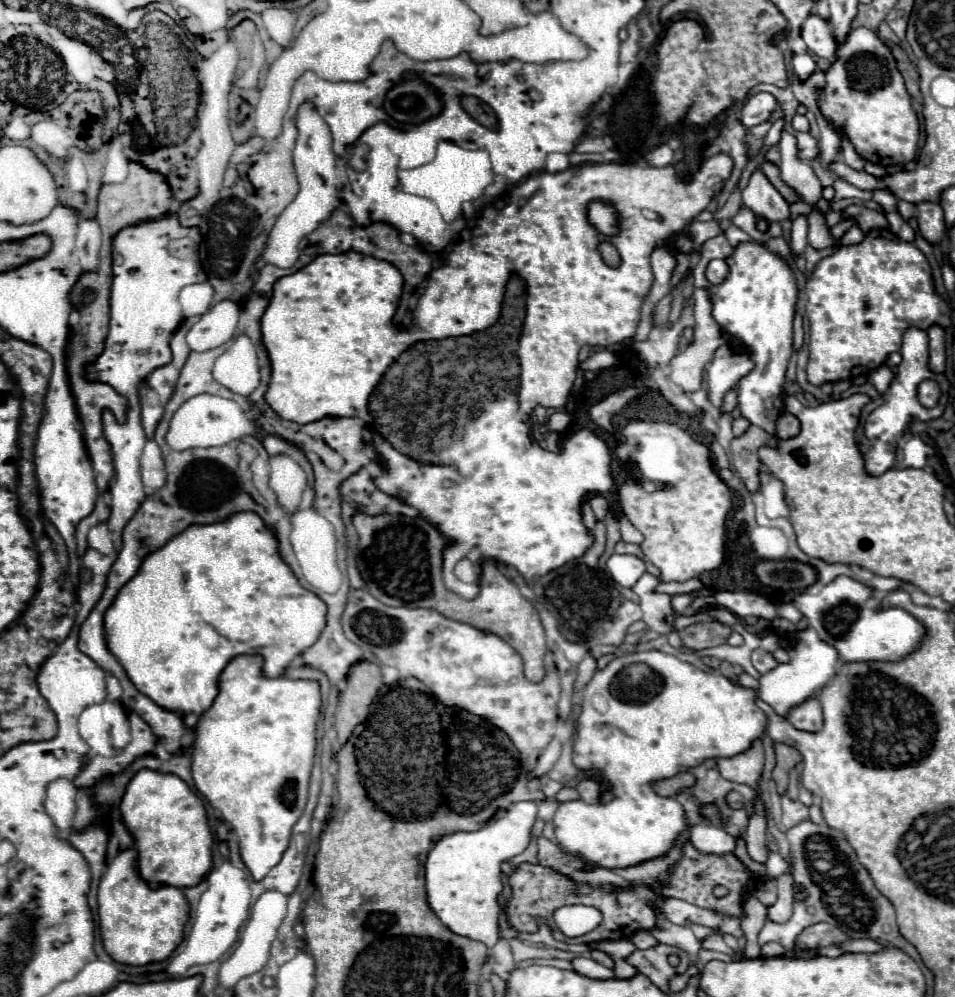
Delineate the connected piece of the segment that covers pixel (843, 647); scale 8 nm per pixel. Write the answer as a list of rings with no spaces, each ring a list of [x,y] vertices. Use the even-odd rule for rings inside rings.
[[[836,577],[832,583],[820,587],[818,591],[796,595],[792,603],[810,621],[820,639],[836,647],[844,663],[902,659],[920,645],[920,639],[924,637],[924,627],[918,619],[914,619],[908,611],[902,609],[890,607],[884,611],[862,611],[862,605],[872,597],[874,593],[870,587],[850,577]]]

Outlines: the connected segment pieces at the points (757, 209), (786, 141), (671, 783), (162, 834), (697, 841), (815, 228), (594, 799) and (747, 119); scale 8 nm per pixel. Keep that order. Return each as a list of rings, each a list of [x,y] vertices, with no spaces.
[[[756,169],[748,181],[748,187],[742,193],[742,205],[750,209],[756,217],[756,229],[760,233],[768,231],[768,225],[774,221],[790,219],[790,209],[784,197],[772,187],[760,169]]]
[[[782,131],[780,133],[780,177],[786,185],[798,191],[798,195],[814,205],[822,197],[822,185],[818,177],[814,175],[812,167],[808,163],[802,163],[798,159],[798,141],[792,133]]]
[[[684,771],[684,773],[678,773],[678,775],[670,777],[670,779],[656,781],[656,783],[652,785],[652,789],[654,789],[660,797],[674,797],[678,791],[682,791],[682,789],[686,789],[686,787],[692,787],[694,781],[696,781],[694,775],[688,773],[688,771]]]
[[[152,769],[138,771],[126,787],[120,811],[136,839],[140,875],[150,887],[194,887],[208,875],[212,869],[212,831],[206,809],[178,775]]]
[[[692,825],[690,827],[690,843],[704,853],[716,853],[724,855],[734,851],[736,839],[728,835],[726,831],[720,831],[720,827],[714,825]]]
[[[814,211],[810,213],[810,219],[808,219],[808,225],[810,225],[810,231],[808,231],[808,243],[810,247],[814,249],[824,249],[824,247],[832,247],[836,243],[836,239],[830,237],[830,229],[824,225],[824,215]]]
[[[592,779],[582,781],[578,785],[578,793],[580,793],[580,799],[584,803],[598,803],[600,801],[600,789],[598,789],[598,785]]]
[[[756,93],[748,99],[748,103],[744,103],[740,111],[740,121],[746,127],[754,127],[766,123],[776,109],[778,109],[778,101],[772,93]]]

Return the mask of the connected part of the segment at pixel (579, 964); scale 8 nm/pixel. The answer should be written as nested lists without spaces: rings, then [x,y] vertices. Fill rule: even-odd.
[[[578,957],[572,961],[572,965],[574,965],[574,971],[578,971],[584,977],[592,977],[592,979],[612,979],[614,977],[612,969],[596,963],[588,957]]]

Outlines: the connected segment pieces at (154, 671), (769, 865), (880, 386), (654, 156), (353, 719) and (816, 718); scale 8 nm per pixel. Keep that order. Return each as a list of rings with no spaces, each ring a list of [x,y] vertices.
[[[252,511],[234,513],[232,517],[228,517],[222,523],[192,525],[186,531],[182,531],[180,535],[172,537],[164,547],[160,547],[158,551],[150,553],[144,559],[138,575],[122,587],[116,601],[112,603],[112,607],[104,615],[104,629],[106,629],[108,647],[114,653],[114,657],[122,663],[122,667],[126,669],[132,683],[136,683],[136,689],[144,691],[144,695],[148,695],[154,703],[160,703],[160,707],[168,707],[168,711],[180,711],[184,715],[186,713],[198,713],[200,715],[212,705],[214,697],[218,695],[220,673],[236,655],[242,655],[242,653],[262,655],[264,657],[264,675],[280,677],[296,655],[300,655],[304,649],[308,649],[310,645],[316,643],[316,639],[320,637],[324,627],[326,627],[326,603],[318,595],[314,595],[312,591],[308,591],[300,585],[294,571],[284,563],[284,559],[280,555],[280,541],[276,537],[276,531],[268,529],[266,523],[262,521],[262,517],[252,513]]]
[[[770,851],[768,855],[768,861],[766,861],[766,873],[772,875],[772,877],[780,877],[782,873],[788,871],[788,861],[782,859],[778,853]]]
[[[882,365],[880,369],[876,369],[876,371],[872,373],[872,385],[874,385],[880,393],[886,393],[886,391],[888,391],[888,387],[890,387],[892,377],[894,377],[892,369],[890,369],[888,365]]]
[[[660,145],[660,147],[652,149],[644,159],[650,167],[666,167],[674,161],[674,151],[668,145]]]
[[[374,663],[354,665],[348,677],[348,689],[344,691],[334,715],[334,725],[338,731],[338,739],[342,743],[346,743],[348,735],[352,735],[352,729],[368,717],[368,707],[380,687],[382,673],[378,665]]]
[[[808,699],[808,703],[802,703],[800,707],[794,707],[788,713],[788,721],[792,723],[794,729],[800,729],[800,731],[808,731],[808,733],[820,731],[822,727],[820,703],[816,703],[816,699]]]

